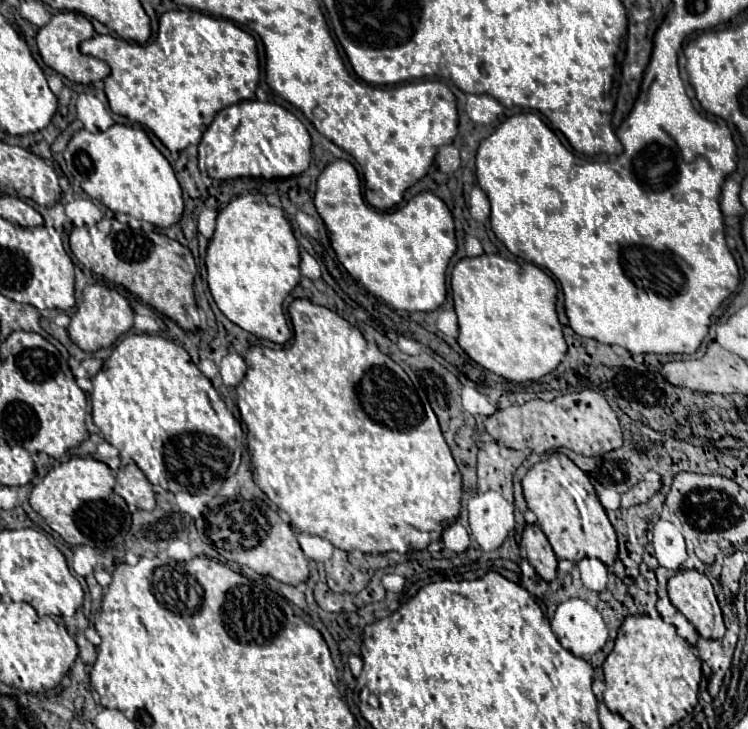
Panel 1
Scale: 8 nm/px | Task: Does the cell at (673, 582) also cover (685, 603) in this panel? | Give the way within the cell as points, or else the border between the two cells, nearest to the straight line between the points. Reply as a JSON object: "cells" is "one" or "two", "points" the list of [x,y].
{"cells":"one","points":[[675,594]]}

